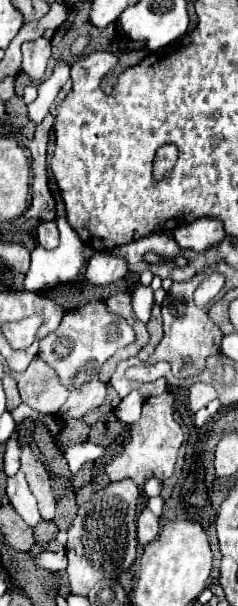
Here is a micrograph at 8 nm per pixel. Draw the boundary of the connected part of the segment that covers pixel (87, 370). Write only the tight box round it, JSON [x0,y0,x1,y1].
[39,301,135,421]

